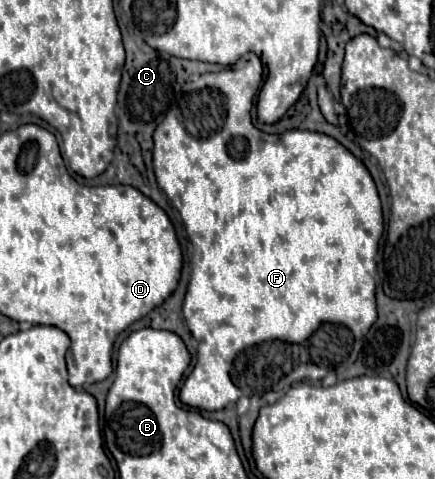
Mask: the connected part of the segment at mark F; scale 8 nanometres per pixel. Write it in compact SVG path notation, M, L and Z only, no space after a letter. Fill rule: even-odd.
M261 61L249 63L237 69L225 69L219 73L203 73L183 85L183 97L175 109L167 113L167 117L157 125L153 133L153 169L159 187L169 197L173 207L181 213L187 235L193 243L193 261L191 261L191 281L187 287L187 295L183 301L183 315L189 323L193 337L199 341L197 349L197 365L193 367L191 375L185 379L179 399L185 405L205 409L205 411L219 411L229 403L235 403L239 397L261 397L267 391L285 391L295 381L305 379L321 379L327 371L345 369L355 363L365 335L369 333L371 325L377 321L377 307L375 307L375 255L379 247L379 239L383 235L383 213L381 201L377 195L375 181L367 167L339 141L329 135L315 133L315 131L285 131L281 135L263 133L253 127L251 107L253 97L263 81L263 65Z

